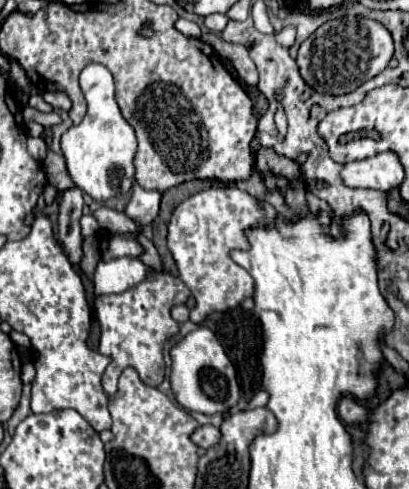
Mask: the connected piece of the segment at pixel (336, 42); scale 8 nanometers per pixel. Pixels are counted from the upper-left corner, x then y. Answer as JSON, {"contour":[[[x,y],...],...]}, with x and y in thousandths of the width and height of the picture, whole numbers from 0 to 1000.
{"contour":[[[834,35],[800,43],[765,72],[756,72],[736,88],[721,125],[746,170],[775,190],[848,194],[892,166],[927,153],[946,137],[956,117],[961,80],[936,51],[892,35]]]}

